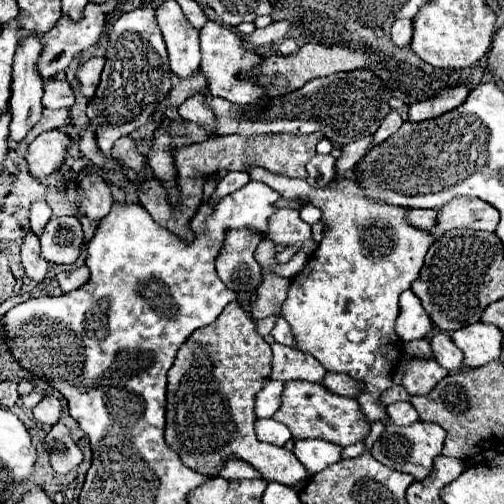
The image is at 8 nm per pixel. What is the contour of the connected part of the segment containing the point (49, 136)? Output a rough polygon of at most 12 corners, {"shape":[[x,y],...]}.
{"shape":[[58,129],[30,143],[32,175],[58,171],[72,139]]}

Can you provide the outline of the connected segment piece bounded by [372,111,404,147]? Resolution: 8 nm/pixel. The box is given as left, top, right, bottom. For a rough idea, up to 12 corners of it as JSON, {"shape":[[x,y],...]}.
{"shape":[[392,111],[374,133],[374,145],[386,141],[404,121]]}

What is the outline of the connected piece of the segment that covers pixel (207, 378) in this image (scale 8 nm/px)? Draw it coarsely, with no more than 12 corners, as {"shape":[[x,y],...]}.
{"shape":[[236,301],[168,371],[166,443],[216,477],[242,459],[294,489],[256,439],[270,345]]}

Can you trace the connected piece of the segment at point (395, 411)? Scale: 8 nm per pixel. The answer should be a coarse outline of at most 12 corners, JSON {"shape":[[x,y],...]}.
{"shape":[[408,401],[388,405],[394,425],[412,425],[418,413]]}

